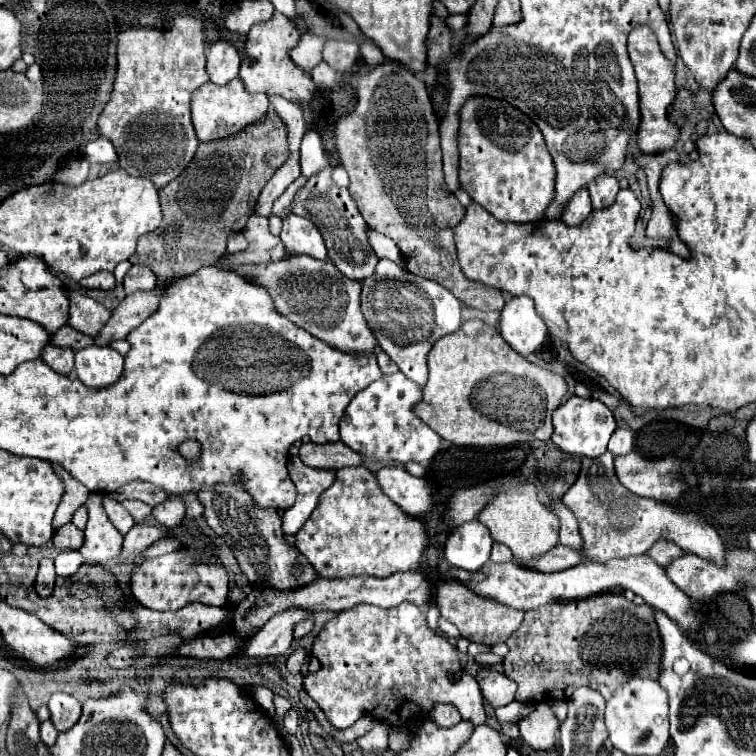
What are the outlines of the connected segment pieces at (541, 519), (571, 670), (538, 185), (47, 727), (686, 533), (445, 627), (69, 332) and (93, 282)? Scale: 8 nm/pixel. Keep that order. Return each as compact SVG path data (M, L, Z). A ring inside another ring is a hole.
M510 478L506 484L502 484L498 494L488 500L486 508L482 508L478 520L488 526L492 538L500 544L506 544L518 560L530 560L534 556L540 556L558 542L556 514L548 508L546 502L540 500L538 484L530 480Z
M598 594L586 600L572 600L572 602L552 602L524 614L524 620L516 632L506 640L510 652L506 654L502 666L504 674L518 684L516 700L518 702L548 702L548 700L562 700L570 696L576 688L588 686L598 688L606 684L610 690L616 690L618 684L628 682L630 670L636 676L650 676L658 678L660 670L660 634L652 616L652 606L648 604L632 604L622 594ZM534 654L542 656L542 664L534 664Z
M488 96L470 98L460 118L460 186L470 198L502 222L544 218L556 190L556 170L540 128L518 108Z
M46 720L46 722L40 724L40 740L42 740L48 748L56 742L56 736L58 736L58 730L52 726L50 720Z
M610 452L598 458L582 458L582 470L578 480L562 496L566 508L570 508L578 520L580 534L584 538L584 550L588 558L596 562L608 562L612 558L628 558L644 554L658 538L668 538L690 554L696 554L718 566L726 566L726 550L718 532L698 514L682 512L652 498L640 498L630 494L614 474L614 456Z
M439 618L438 630L440 633L444 634L448 638L453 640L458 640L461 637L459 630L452 623L447 621L445 618Z
M64 326L58 332L54 332L50 336L50 344L54 346L64 346L64 348L72 348L72 350L80 350L92 344L92 338L88 338L86 334L76 332L72 326Z
M96 272L96 274L86 276L84 280L80 280L80 286L96 288L96 290L112 290L114 284L116 284L116 280L114 280L112 272Z

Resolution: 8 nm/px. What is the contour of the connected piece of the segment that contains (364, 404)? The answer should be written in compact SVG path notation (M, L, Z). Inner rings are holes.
M402 372L382 376L368 388L360 390L346 408L340 420L342 442L364 458L374 458L380 462L394 462L394 464L406 464L412 460L428 466L430 460L438 454L442 438L412 412L412 408L420 402L420 398L422 390Z

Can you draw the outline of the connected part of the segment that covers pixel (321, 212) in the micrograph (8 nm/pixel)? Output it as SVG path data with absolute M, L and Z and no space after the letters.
M332 166L310 176L308 182L296 192L290 208L294 214L304 216L318 226L320 234L324 236L330 260L336 264L336 268L344 276L354 278L354 280L364 280L374 274L374 266L378 262L378 256L374 254L372 246L368 244L366 222L364 222L362 214L358 212L356 202L350 198L348 190L340 188L332 182Z

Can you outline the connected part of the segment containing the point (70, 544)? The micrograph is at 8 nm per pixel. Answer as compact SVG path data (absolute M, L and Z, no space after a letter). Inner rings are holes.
M72 522L55 531L54 545L61 550L79 550L84 542L84 533Z

